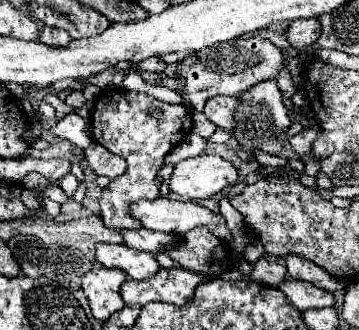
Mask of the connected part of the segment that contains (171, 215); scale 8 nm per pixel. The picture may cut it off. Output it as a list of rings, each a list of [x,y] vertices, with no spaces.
[[[157,197],[153,201],[147,201],[147,199],[141,199],[139,203],[133,203],[131,205],[131,215],[135,219],[141,221],[143,227],[147,229],[153,229],[153,231],[163,231],[163,233],[187,233],[195,227],[207,227],[215,237],[223,239],[225,243],[229,243],[231,239],[231,233],[225,225],[225,219],[221,213],[215,213],[199,203],[193,203],[193,201],[179,201],[179,199],[171,199],[171,197]]]

